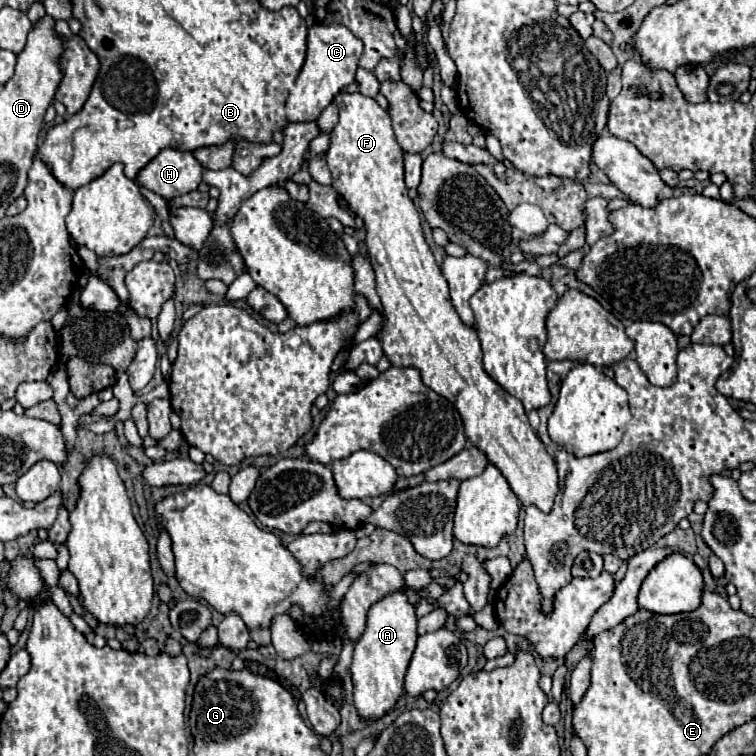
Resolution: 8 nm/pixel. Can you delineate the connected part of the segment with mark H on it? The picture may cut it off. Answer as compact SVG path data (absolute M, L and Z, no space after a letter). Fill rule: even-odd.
M172 148L162 150L146 168L140 170L138 174L138 184L152 190L154 194L162 196L164 200L172 200L170 208L182 208L182 206L196 206L200 208L200 204L206 204L210 200L210 196L206 192L198 192L198 184L202 182L202 166L196 162L196 158L190 152L178 152ZM196 190L196 192L192 192ZM178 196L178 198L176 198Z

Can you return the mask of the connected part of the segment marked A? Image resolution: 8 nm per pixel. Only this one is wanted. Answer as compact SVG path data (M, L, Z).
M402 590L386 594L382 600L372 604L368 610L366 630L356 640L352 658L352 680L354 680L354 704L362 718L380 718L404 692L404 676L416 646L416 608Z

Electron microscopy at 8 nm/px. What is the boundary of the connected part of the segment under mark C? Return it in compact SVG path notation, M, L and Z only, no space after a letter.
M314 24L308 30L308 54L306 62L298 74L294 88L286 100L286 114L290 122L310 122L320 116L320 112L334 100L334 96L354 82L358 60L362 54L360 38L356 38L344 26Z

